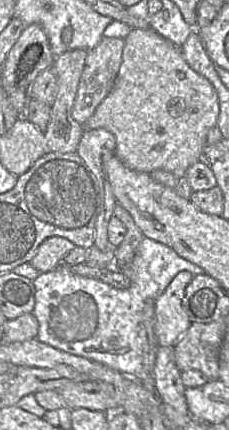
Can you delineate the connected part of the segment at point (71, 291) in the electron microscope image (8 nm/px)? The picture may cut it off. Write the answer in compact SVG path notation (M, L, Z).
M143 237L132 261L131 285L127 289L116 289L102 281L76 275L69 270L69 266L72 265L62 263L52 271L39 273L32 281L35 289L33 314L39 323L37 339L61 351L106 365L139 382L143 381L146 370L139 331L147 307L155 308L156 300L179 272L188 271L193 276L205 272L180 257L171 247L147 237Z

